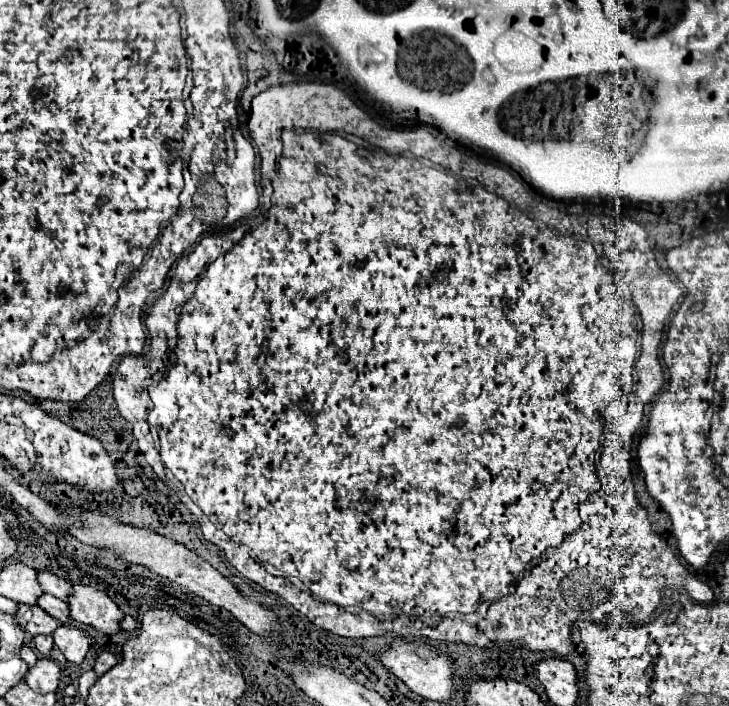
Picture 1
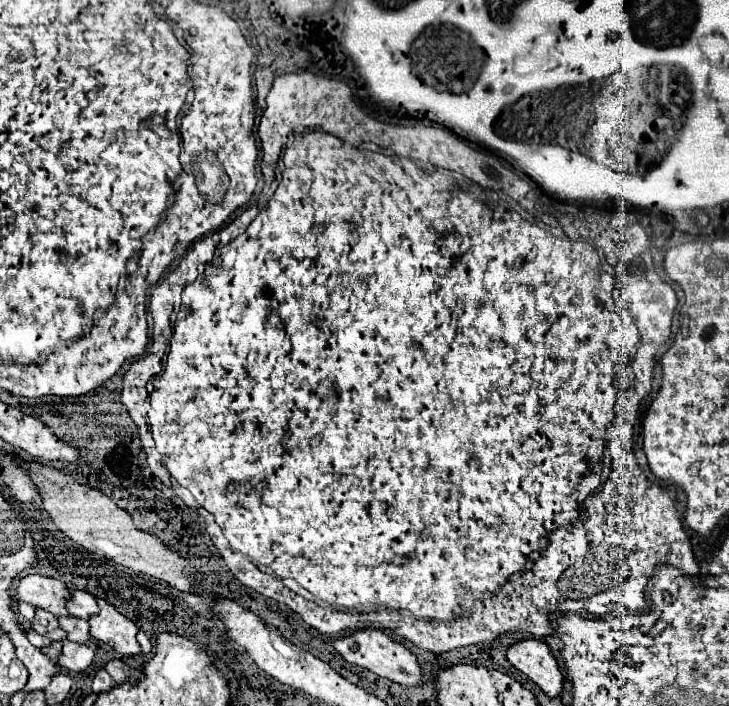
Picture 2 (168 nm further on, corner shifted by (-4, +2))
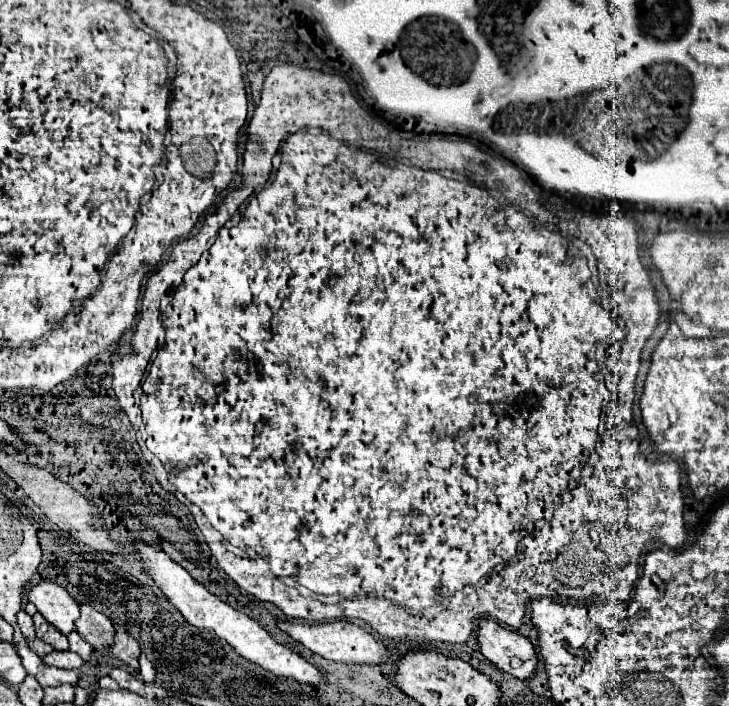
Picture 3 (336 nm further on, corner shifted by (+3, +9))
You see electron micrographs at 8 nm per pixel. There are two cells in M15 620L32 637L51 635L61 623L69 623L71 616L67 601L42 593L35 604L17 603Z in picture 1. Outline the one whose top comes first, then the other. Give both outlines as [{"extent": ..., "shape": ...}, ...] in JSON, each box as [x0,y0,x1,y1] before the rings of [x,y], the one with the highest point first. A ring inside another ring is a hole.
[{"extent":[35,593,71,624],"shape":[[[42,593],[35,603],[40,606],[45,613],[59,620],[60,623],[65,624],[70,622],[71,616],[67,601],[60,600],[60,598],[52,596],[52,594]]]},{"extent":[15,603,61,637],"shape":[[[17,603],[15,620],[32,637],[51,635],[61,623],[35,604]]]}]

